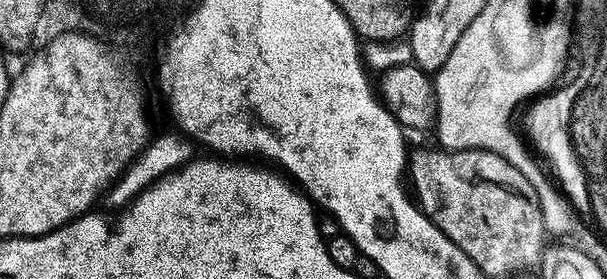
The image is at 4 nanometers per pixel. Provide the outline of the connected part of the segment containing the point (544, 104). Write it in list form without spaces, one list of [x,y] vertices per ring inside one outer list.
[[[574,76],[572,80],[554,89],[539,95],[528,107],[526,116],[526,133],[529,143],[550,162],[554,172],[553,177],[561,193],[567,198],[577,214],[586,218],[591,215],[591,198],[588,194],[587,178],[580,164],[580,159],[572,143],[569,132],[570,116],[573,112],[573,106],[578,99],[584,85],[580,77]]]

